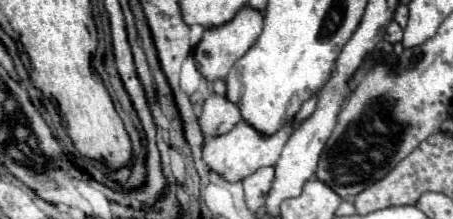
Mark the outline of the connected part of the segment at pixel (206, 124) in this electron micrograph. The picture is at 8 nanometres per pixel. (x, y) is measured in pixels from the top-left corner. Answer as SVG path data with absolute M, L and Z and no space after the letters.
M211 94L205 100L203 112L199 116L201 130L207 138L229 132L239 120L241 120L239 108L231 100L227 100L225 94Z

